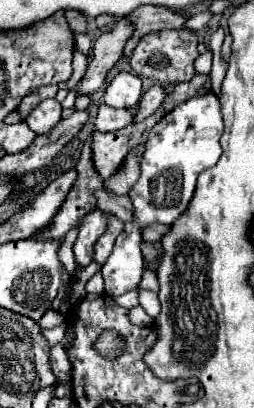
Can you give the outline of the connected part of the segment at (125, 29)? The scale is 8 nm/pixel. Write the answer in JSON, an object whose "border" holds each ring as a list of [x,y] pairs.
{"border":[[[122,18],[116,22],[116,26],[110,32],[104,32],[96,42],[94,42],[94,52],[92,52],[92,62],[88,64],[88,70],[84,78],[80,80],[78,86],[78,96],[92,94],[96,92],[104,80],[110,68],[118,62],[122,56],[126,40],[132,36],[132,24]]]}

